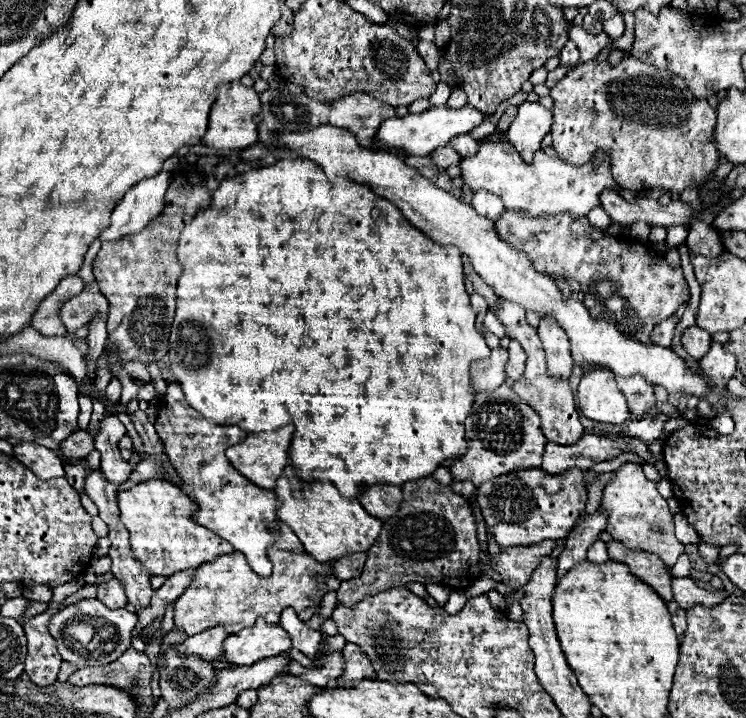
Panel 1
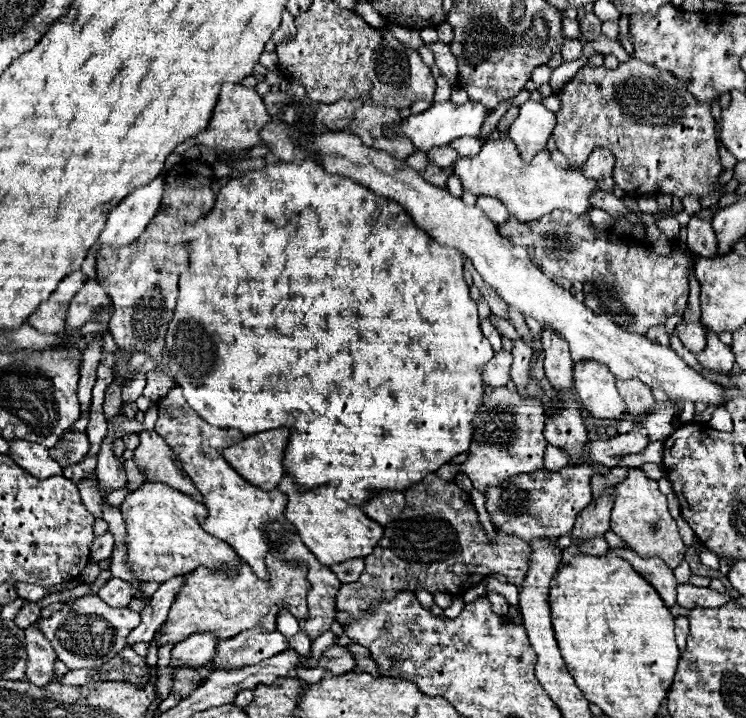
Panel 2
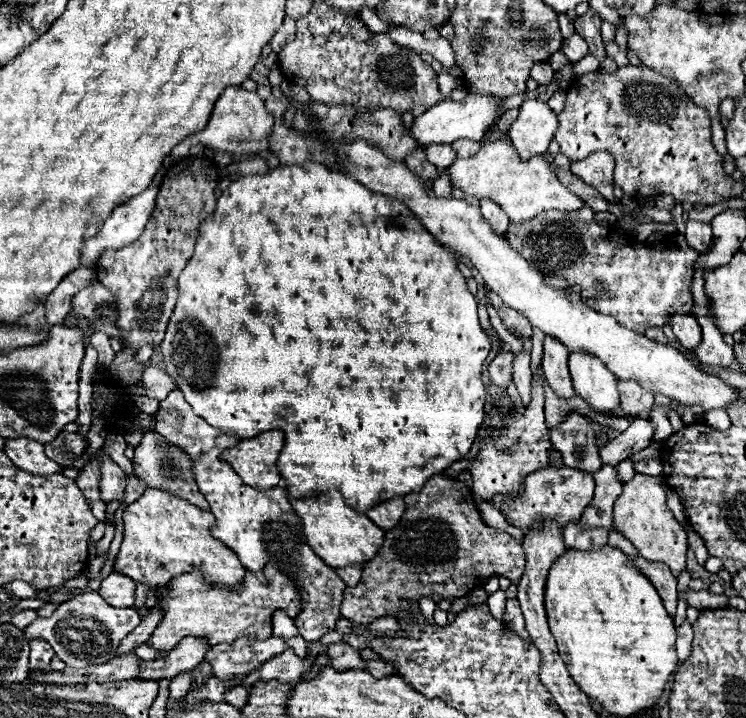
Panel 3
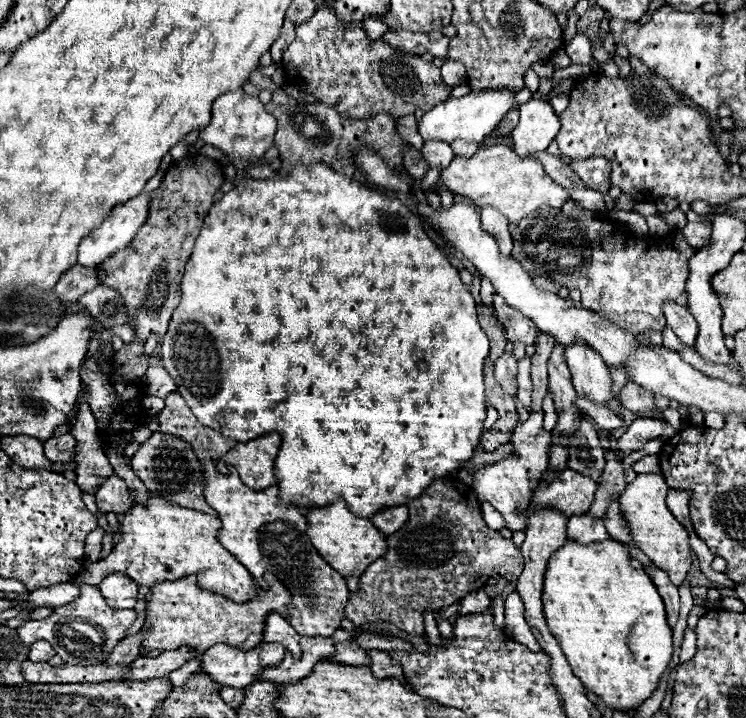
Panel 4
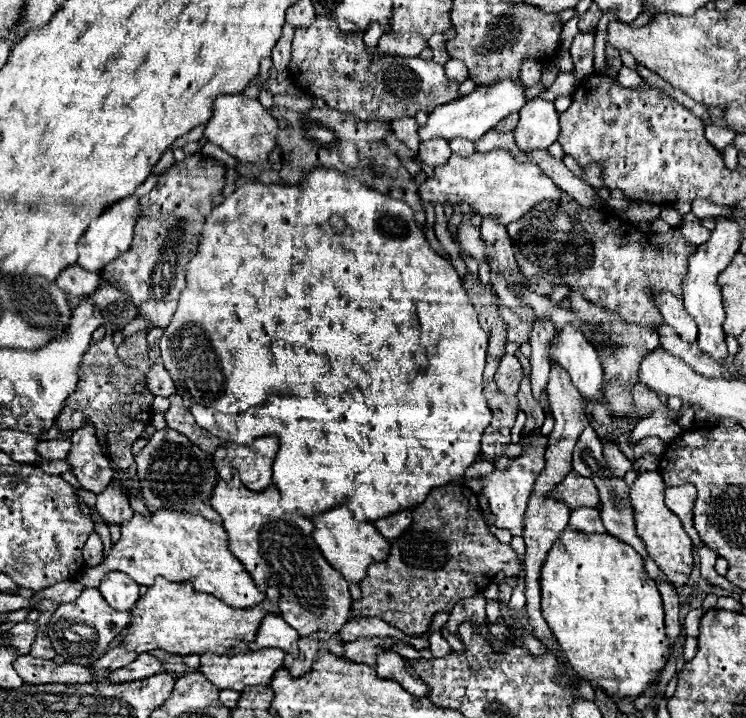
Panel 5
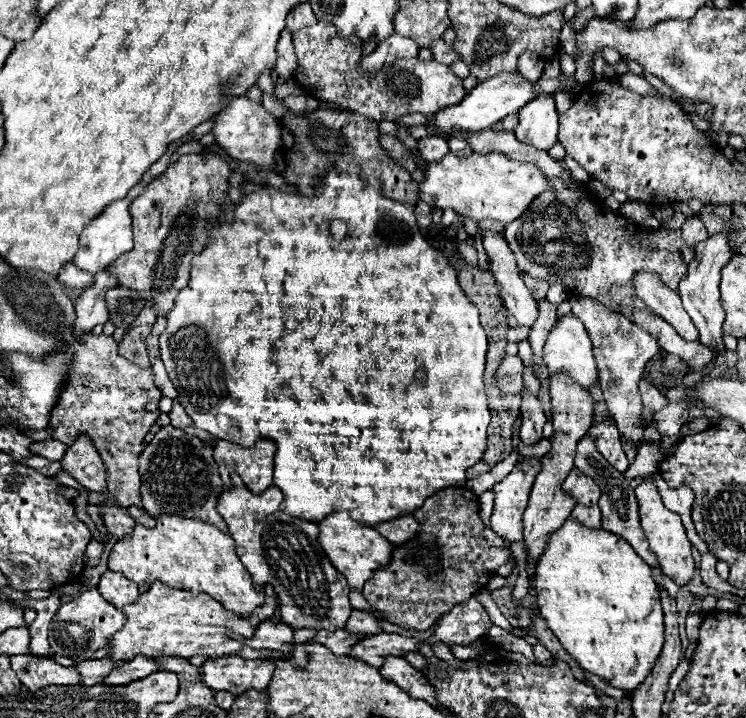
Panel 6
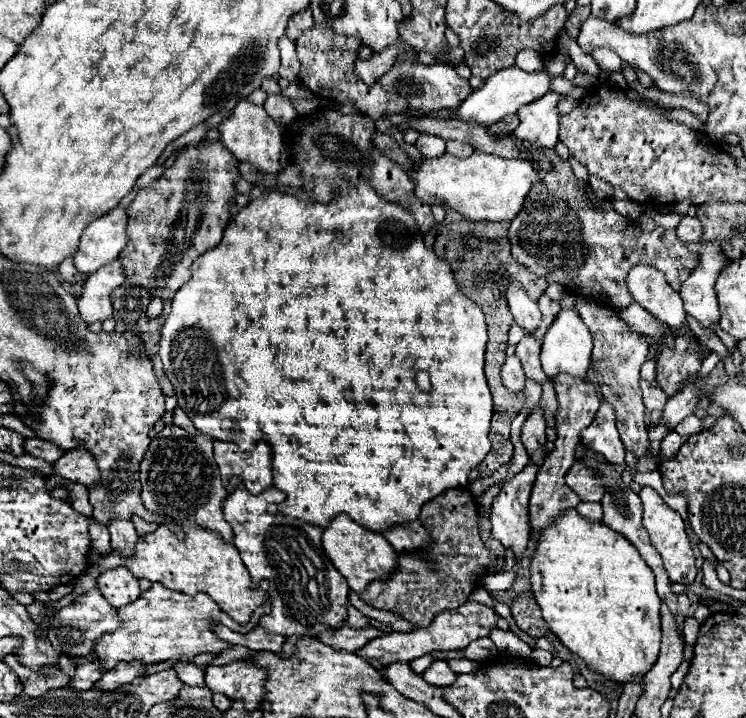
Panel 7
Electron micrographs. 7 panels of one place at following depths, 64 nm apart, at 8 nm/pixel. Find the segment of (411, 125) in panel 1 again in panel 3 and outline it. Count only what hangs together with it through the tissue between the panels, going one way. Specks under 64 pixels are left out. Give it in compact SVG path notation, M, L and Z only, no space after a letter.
M468 94L466 100L462 100L462 102L454 102L454 100L438 102L432 108L428 108L424 114L414 118L414 122L410 126L410 134L422 146L428 146L428 144L452 144L452 142L456 142L460 138L480 142L484 138L484 134L490 130L490 126L496 122L500 102L502 100L496 100L496 98L490 98L490 96L474 96L474 94Z

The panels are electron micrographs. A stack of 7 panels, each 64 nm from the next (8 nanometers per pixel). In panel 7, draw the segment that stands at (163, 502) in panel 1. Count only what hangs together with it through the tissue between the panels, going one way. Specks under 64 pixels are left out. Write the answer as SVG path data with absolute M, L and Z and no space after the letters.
M164 522L158 526L156 532L146 534L142 538L138 538L138 544L134 548L134 556L120 556L120 552L110 552L108 556L104 556L98 566L102 570L112 570L118 566L126 566L134 578L142 580L150 580L150 582L160 582L164 586L168 586L170 590L180 590L184 594L198 594L204 592L208 594L226 614L230 614L236 622L244 624L250 620L252 612L262 606L266 600L272 602L272 612L266 614L258 626L276 632L276 634L284 634L284 636L292 636L292 634L306 634L308 626L302 626L300 622L296 622L288 608L284 606L284 602L280 600L280 594L276 590L276 586L272 582L260 582L260 586L256 590L252 590L252 580L248 570L244 568L240 554L236 552L234 544L228 544L220 538L220 534L200 528L196 524L188 524L184 522L176 522L182 530L184 530L184 538L178 540L176 532L170 530L170 524Z

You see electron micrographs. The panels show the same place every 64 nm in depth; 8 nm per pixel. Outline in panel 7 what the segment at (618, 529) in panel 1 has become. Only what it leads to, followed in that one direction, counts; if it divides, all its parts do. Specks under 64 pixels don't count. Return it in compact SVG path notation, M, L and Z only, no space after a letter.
M644 486L638 492L638 496L640 496L642 504L644 504L644 514L642 514L644 528L650 534L652 546L662 556L664 568L666 568L670 580L672 582L678 582L678 584L692 584L698 570L696 570L696 564L694 564L694 556L692 556L692 548L690 548L690 542L688 542L688 536L686 536L686 526L684 526L680 514L674 512L672 508L668 508L664 504L664 500L658 496L658 492L652 490L652 488L648 488L648 486Z

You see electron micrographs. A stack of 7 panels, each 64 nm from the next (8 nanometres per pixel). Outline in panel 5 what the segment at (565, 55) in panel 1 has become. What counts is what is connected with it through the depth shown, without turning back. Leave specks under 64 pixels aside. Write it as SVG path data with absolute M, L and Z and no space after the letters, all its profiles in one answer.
M578 32L578 36L574 38L572 46L570 46L570 54L574 60L574 74L578 80L584 80L594 72L594 34L582 34Z

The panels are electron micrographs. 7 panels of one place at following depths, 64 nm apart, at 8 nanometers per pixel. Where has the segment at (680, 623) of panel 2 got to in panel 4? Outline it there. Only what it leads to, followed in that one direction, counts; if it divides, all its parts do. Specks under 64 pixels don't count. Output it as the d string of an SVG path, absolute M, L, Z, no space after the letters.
M686 628L684 630L684 640L680 644L680 664L692 660L694 652L696 652L696 636L694 636L694 632L690 628Z

